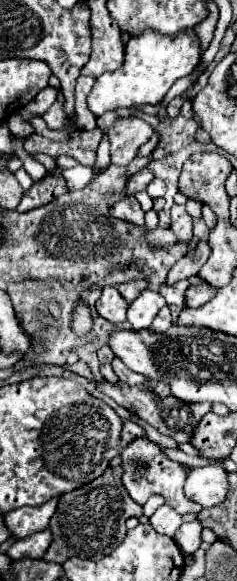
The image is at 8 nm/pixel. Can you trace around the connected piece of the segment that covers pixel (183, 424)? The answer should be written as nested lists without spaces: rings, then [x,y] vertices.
[[[148,380],[148,386],[144,390],[140,390],[138,386],[126,386],[122,382],[118,384],[110,384],[110,382],[102,382],[98,384],[98,390],[104,392],[106,396],[110,396],[112,400],[116,400],[116,404],[120,404],[122,408],[130,410],[134,408],[136,414],[146,420],[148,424],[152,424],[160,434],[166,434],[170,438],[174,438],[176,442],[190,442],[194,436],[194,430],[198,428],[200,420],[204,418],[204,414],[208,414],[212,410],[212,406],[208,402],[200,402],[200,404],[192,404],[192,402],[182,402],[174,396],[168,396],[164,400],[160,400],[154,394],[154,382]]]

